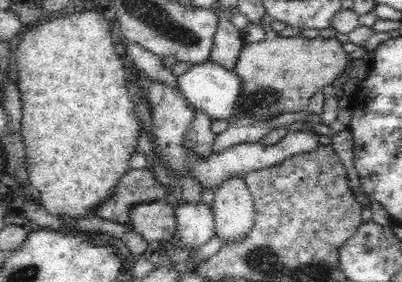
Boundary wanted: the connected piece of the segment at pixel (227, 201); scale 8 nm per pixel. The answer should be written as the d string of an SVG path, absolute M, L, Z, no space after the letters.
M229 177L214 190L212 203L214 216L214 235L221 239L221 244L236 243L242 241L251 232L254 220L254 202L246 185L246 179L241 177Z

